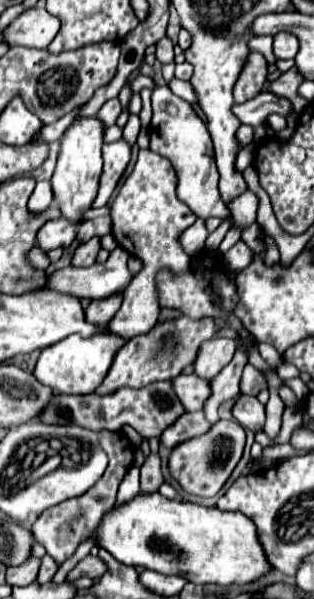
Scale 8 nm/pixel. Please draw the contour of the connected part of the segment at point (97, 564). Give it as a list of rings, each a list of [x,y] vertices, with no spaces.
[[[86,556],[86,558],[82,558],[82,562],[76,564],[76,568],[68,574],[68,578],[70,578],[70,580],[72,580],[74,576],[100,578],[104,570],[106,570],[106,562],[102,562],[100,556]]]

